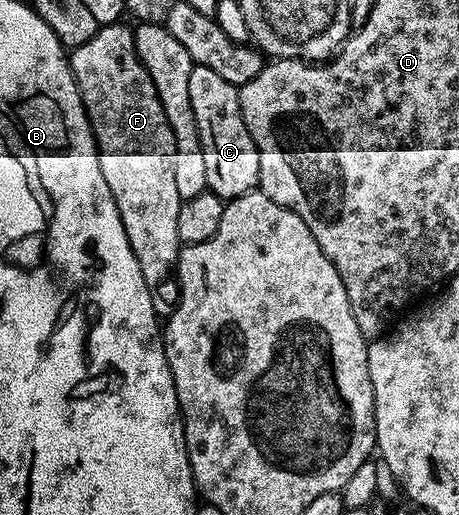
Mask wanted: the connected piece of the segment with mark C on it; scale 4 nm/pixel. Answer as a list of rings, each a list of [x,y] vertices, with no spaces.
[[[194,65],[189,74],[189,102],[193,102],[193,114],[197,118],[197,130],[201,138],[201,150],[205,154],[205,178],[207,187],[224,202],[236,200],[246,192],[256,191],[259,187],[259,151],[245,126],[245,118],[239,105],[239,88],[225,82],[209,66]]]

